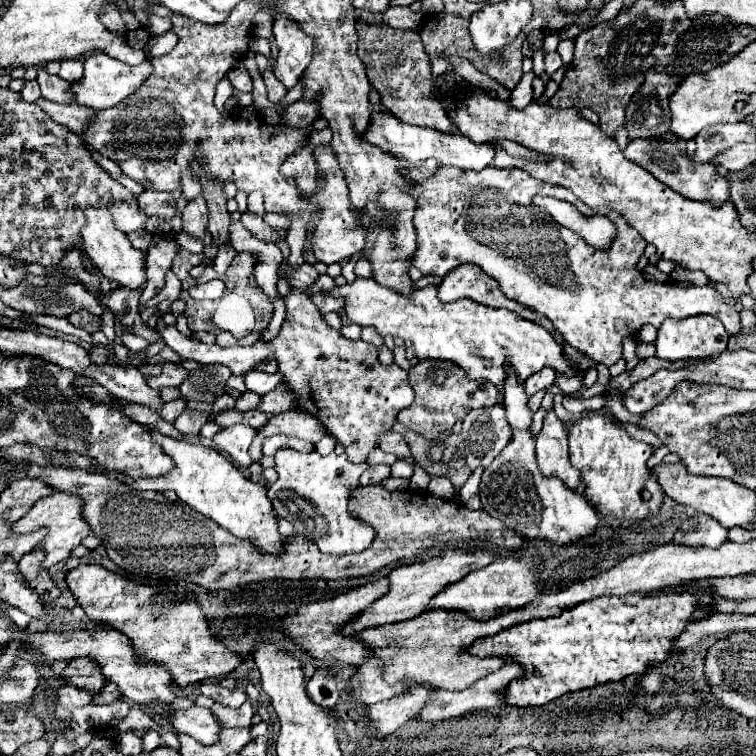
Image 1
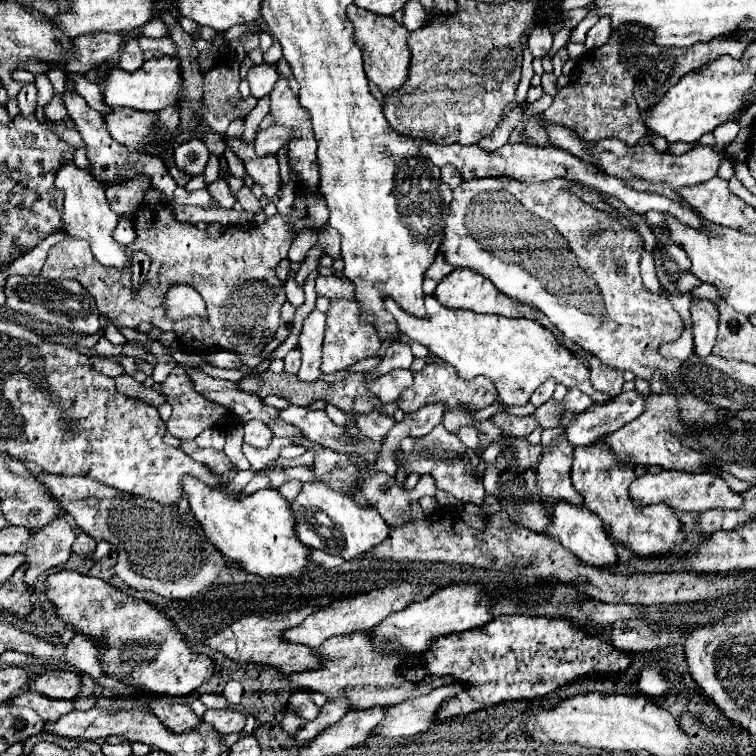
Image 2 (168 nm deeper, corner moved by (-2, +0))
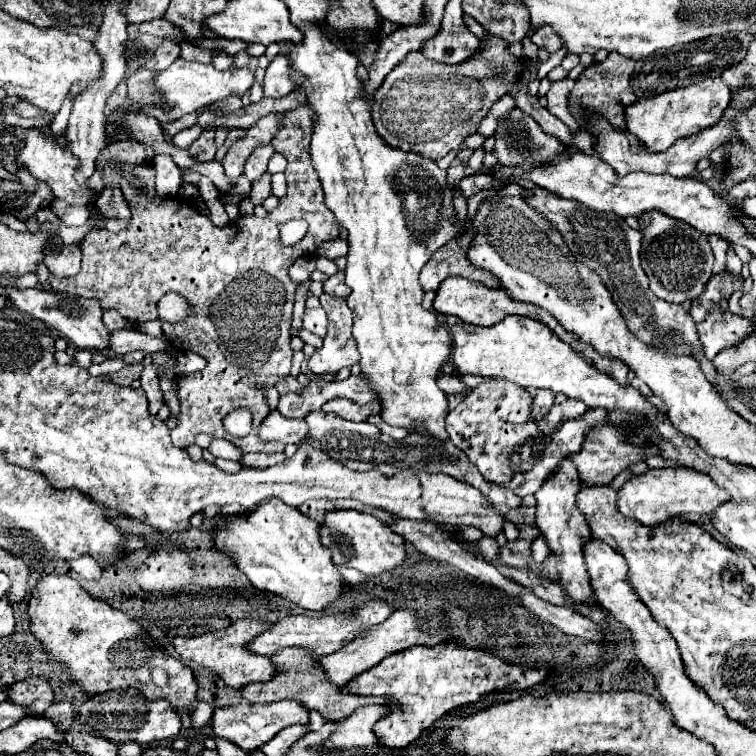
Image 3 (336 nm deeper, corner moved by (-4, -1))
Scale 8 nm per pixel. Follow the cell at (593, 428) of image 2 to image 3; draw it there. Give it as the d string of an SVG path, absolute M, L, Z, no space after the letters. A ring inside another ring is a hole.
M488 379L472 389L464 401L446 417L450 441L466 453L486 481L512 489L518 497L536 493L558 463L578 453L584 443L584 433L590 427L604 425L604 409L588 409L584 421L566 421L556 433L544 435L532 417L532 399L524 387L504 379Z

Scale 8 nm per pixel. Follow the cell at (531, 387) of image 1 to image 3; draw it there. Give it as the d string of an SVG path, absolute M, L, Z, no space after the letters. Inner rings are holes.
M548 389L536 391L536 395L534 395L534 413L536 413L536 419L546 417L552 405L554 405L554 393L548 393Z

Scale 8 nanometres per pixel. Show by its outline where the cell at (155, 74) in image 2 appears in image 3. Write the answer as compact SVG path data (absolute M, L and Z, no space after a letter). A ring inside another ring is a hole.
M176 59L166 71L156 73L154 81L156 81L156 87L164 93L164 97L168 97L168 101L172 101L176 105L176 113L172 113L172 121L176 121L178 117L182 117L186 113L200 111L200 109L204 109L208 105L214 105L218 101L228 99L230 95L242 97L252 87L254 73L248 67L240 69L240 67L232 65L232 67L224 69L224 71L220 71L214 65Z

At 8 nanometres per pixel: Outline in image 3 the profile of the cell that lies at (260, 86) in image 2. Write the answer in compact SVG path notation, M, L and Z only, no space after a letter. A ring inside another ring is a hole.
M276 55L276 59L266 69L264 77L264 95L266 97L284 97L294 91L306 77L298 73L286 55Z

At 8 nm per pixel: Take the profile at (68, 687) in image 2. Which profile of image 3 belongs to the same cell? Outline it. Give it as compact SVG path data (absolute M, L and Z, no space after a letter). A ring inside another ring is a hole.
M28 677L24 681L18 681L6 689L6 699L14 705L26 707L32 715L42 715L44 709L52 703L54 693L48 685L48 681L40 677Z

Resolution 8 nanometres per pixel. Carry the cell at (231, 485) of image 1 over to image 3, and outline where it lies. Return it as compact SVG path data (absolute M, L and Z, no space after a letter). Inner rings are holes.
M264 501L248 517L224 521L214 533L220 551L234 557L256 589L280 595L306 611L324 611L342 593L344 579L320 543L320 525L282 501Z

